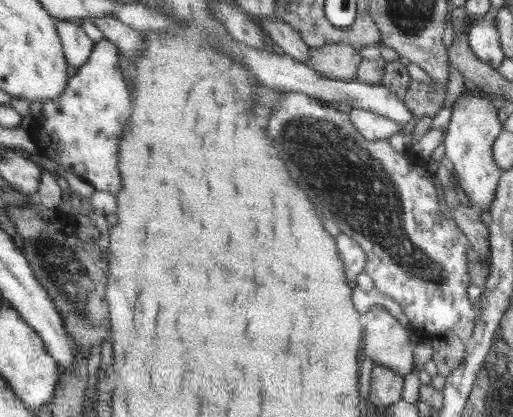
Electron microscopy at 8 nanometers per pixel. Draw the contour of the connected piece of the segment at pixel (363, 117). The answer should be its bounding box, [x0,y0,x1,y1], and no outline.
[349,109,402,141]

